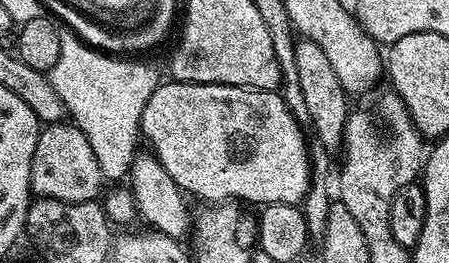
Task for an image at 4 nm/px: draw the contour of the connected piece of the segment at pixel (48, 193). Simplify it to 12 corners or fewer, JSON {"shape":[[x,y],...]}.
{"shape":[[71,122],[47,124],[34,145],[33,196],[99,198],[104,178]]}

